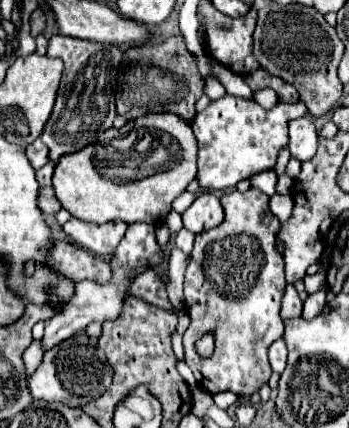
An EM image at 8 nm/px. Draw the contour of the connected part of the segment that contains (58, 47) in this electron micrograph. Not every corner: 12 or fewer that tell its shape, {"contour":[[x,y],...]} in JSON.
{"contour":[[55,34],[65,62],[39,136],[49,158],[113,126],[123,50]]}

